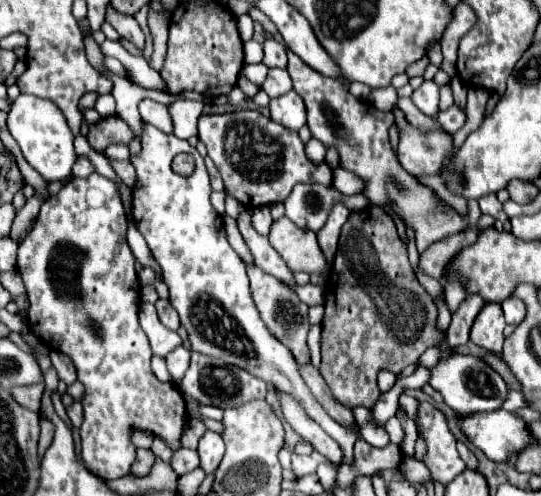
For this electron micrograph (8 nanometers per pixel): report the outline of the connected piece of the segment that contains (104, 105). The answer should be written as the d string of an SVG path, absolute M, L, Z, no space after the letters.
M112 94L98 96L98 100L96 100L96 110L100 112L102 118L106 118L106 116L114 116L116 112L114 112L114 98L112 98Z

